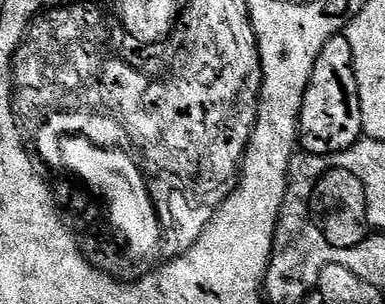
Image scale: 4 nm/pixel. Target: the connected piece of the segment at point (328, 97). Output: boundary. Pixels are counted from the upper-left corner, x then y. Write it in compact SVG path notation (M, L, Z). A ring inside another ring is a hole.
M345 34L333 35L328 40L318 55L318 63L309 72L300 108L300 131L303 136L307 135L306 143L314 155L346 151L363 138L362 110L352 45L348 45Z

